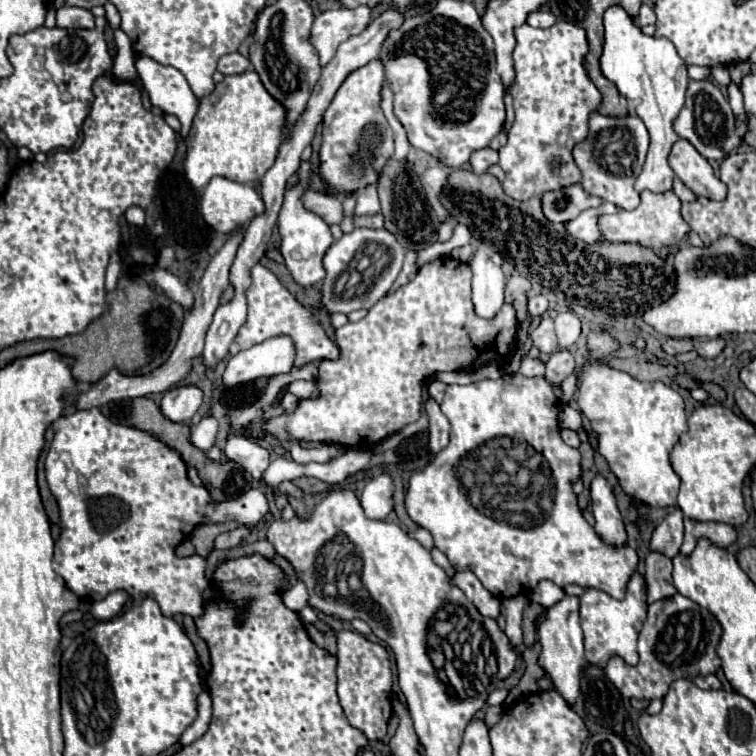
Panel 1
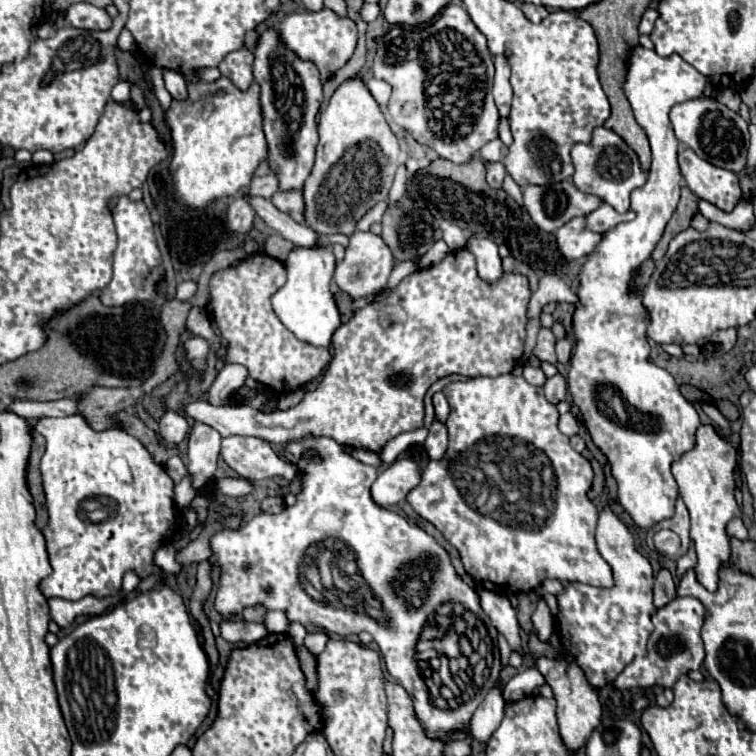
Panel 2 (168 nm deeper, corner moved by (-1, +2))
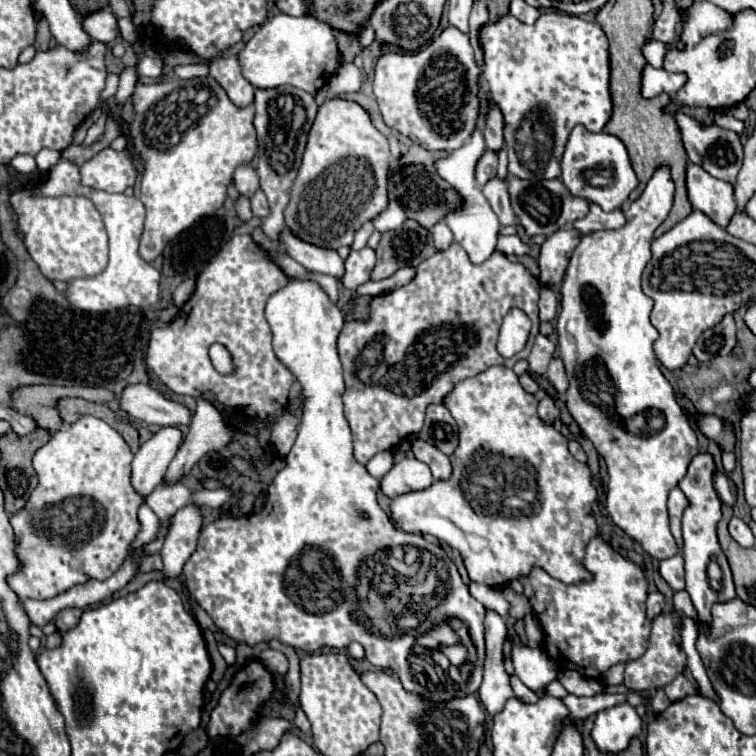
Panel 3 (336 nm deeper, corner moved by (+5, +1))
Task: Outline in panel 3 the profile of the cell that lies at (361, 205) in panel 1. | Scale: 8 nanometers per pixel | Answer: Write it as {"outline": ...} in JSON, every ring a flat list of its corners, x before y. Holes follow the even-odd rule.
{"outline":[[367,220,357,232,355,232,355,242,353,242,353,250,359,250,359,248,363,248,365,244,367,244,367,240,369,240,369,236,371,236,371,232,373,232,375,228,373,228,373,222,371,220]]}

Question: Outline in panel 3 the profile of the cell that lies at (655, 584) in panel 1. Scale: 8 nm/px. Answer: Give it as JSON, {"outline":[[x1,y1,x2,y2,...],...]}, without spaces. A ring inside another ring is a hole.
{"outline":[[659,590,651,592,647,598,647,618,653,620,657,614,663,612,663,606,665,606,665,596]]}

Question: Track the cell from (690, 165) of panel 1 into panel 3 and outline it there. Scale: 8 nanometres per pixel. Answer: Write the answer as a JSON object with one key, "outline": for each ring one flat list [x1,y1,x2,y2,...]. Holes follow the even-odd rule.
{"outline":[[687,166,687,192,693,208,707,214,721,228,725,228,737,212,733,186,707,174,701,166]]}

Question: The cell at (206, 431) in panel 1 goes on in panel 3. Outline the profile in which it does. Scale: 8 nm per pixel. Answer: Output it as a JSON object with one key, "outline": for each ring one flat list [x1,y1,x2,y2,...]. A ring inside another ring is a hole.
{"outline":[[189,504,175,512,169,534,161,548,165,578,177,578,183,572,183,564,187,562,187,558,193,554,197,546,201,524,203,524,203,516,197,504]]}

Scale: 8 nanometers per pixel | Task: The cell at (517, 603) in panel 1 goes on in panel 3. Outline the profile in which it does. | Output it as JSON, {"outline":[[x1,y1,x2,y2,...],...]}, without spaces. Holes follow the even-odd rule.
{"outline":[[515,674,511,676,511,686,513,686,515,696,517,696,521,702,537,702,537,700,539,700,539,696,537,696,531,688,527,688]]}

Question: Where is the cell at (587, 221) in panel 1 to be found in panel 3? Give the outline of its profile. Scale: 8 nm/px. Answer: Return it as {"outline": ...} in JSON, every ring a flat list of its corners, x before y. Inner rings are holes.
{"outline":[[565,226,547,236,547,240,541,244,541,256,539,256,539,268,541,268,539,280,543,284,549,286,561,284,565,270,569,266,571,250,575,250,579,238,581,234,573,226]]}

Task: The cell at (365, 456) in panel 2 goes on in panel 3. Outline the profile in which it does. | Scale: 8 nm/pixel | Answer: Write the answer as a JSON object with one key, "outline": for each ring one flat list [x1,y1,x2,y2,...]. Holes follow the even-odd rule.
{"outline":[[379,452,375,454,369,462,367,462,367,470,371,476,375,476,377,480,383,478,393,466,393,454,391,452]]}

